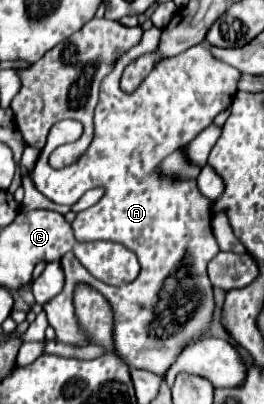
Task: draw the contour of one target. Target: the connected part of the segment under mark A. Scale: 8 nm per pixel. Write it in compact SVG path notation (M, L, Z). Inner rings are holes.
M158 28L146 30L140 44L124 52L100 84L100 100L94 110L94 138L78 162L60 170L49 164L49 155L60 144L74 142L82 134L80 122L62 120L50 129L46 144L30 172L34 188L58 204L74 204L82 192L104 186L104 198L80 212L72 222L74 234L80 242L120 242L138 254L142 266L134 282L124 288L114 288L96 280L72 254L66 254L60 260L66 274L64 290L44 304L48 324L56 330L56 340L72 346L90 344L90 338L74 312L74 288L78 284L88 284L102 292L112 308L116 350L132 368L150 372L166 372L176 362L176 354L184 348L184 340L192 340L208 328L214 312L214 298L206 264L220 250L210 226L212 200L200 194L194 180L180 182L158 178L156 166L168 154L194 140L224 108L230 106L240 80L236 68L216 60L206 46L198 44L174 58L158 62L156 70L152 70L132 94L126 94L120 88L122 70L130 60L154 52L158 40ZM162 256L168 256L168 260L162 262Z

